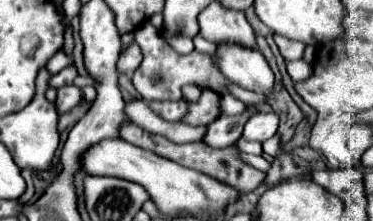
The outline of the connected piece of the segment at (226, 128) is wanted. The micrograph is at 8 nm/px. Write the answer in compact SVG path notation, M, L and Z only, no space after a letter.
M245 111L245 113L235 115L235 117L219 117L219 133L205 133L203 141L209 147L227 147L227 145L233 145L233 141L237 141L241 137L243 125L245 125L245 121L247 121L247 117L251 113L253 111Z

